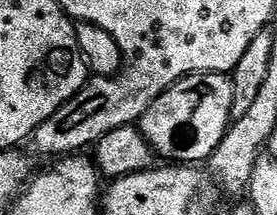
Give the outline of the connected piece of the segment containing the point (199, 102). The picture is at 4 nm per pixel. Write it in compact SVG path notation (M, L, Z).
M210 72L188 74L187 77L180 78L178 82L173 83L157 100L153 100L153 104L149 104L149 108L139 119L137 125L160 159L170 160L175 164L206 163L221 144L221 140L227 135L227 128L233 121L232 108L233 84L228 75Z

